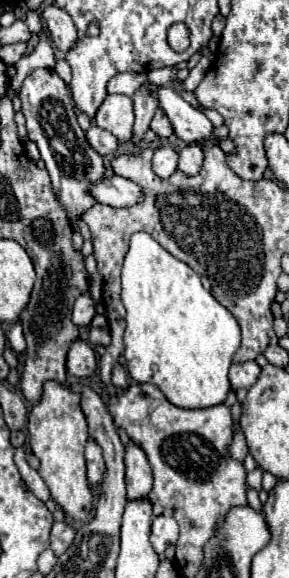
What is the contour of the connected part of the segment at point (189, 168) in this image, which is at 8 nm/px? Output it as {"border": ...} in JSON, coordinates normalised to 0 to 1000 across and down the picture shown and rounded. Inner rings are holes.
{"border":[[[657,247],[657,251],[644,251],[644,254],[623,261],[616,292],[623,292],[637,303],[685,303],[692,289],[699,289],[699,275],[706,275],[699,254],[678,251],[678,247]]]}

